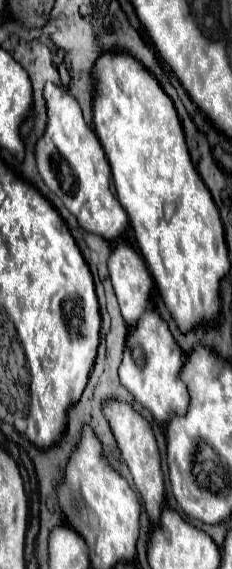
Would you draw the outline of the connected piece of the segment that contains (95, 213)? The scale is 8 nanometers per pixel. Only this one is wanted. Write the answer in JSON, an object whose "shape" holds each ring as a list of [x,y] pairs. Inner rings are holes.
{"shape":[[[48,86],[44,94],[46,94],[46,102],[48,102],[48,124],[46,124],[44,136],[36,142],[36,166],[40,170],[40,176],[42,176],[44,184],[78,218],[78,222],[80,222],[80,226],[84,230],[114,242],[128,228],[128,216],[126,216],[126,210],[120,206],[120,202],[110,192],[110,166],[108,166],[106,154],[102,150],[102,144],[100,144],[98,136],[86,126],[86,122],[82,118],[80,104],[78,104],[78,100],[72,94],[64,92],[58,86]]]}

